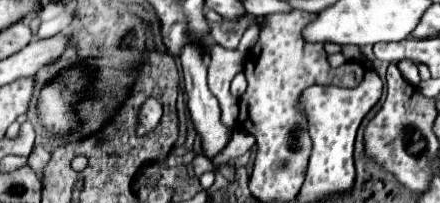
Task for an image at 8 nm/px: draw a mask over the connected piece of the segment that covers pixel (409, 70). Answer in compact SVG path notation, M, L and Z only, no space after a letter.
M404 59L397 64L399 70L401 71L403 77L409 81L412 85L417 86L420 83L420 75L415 61L410 59Z

